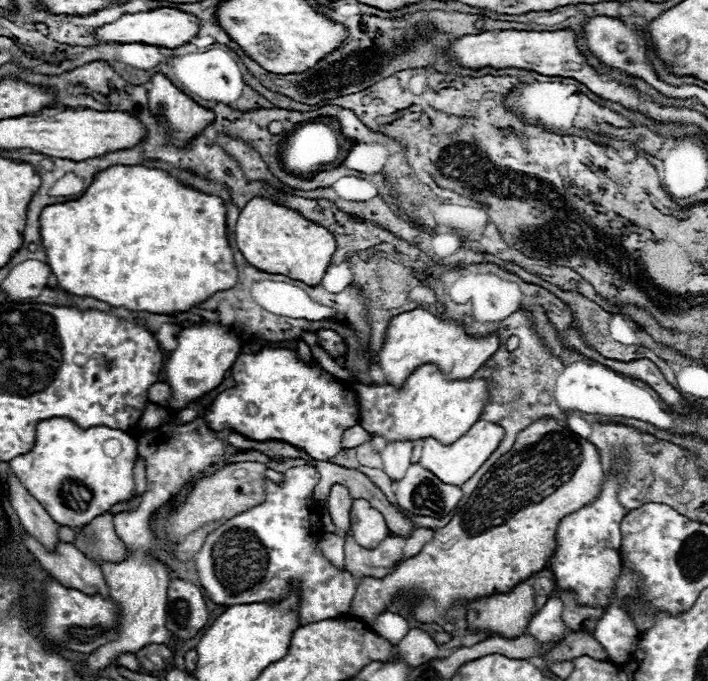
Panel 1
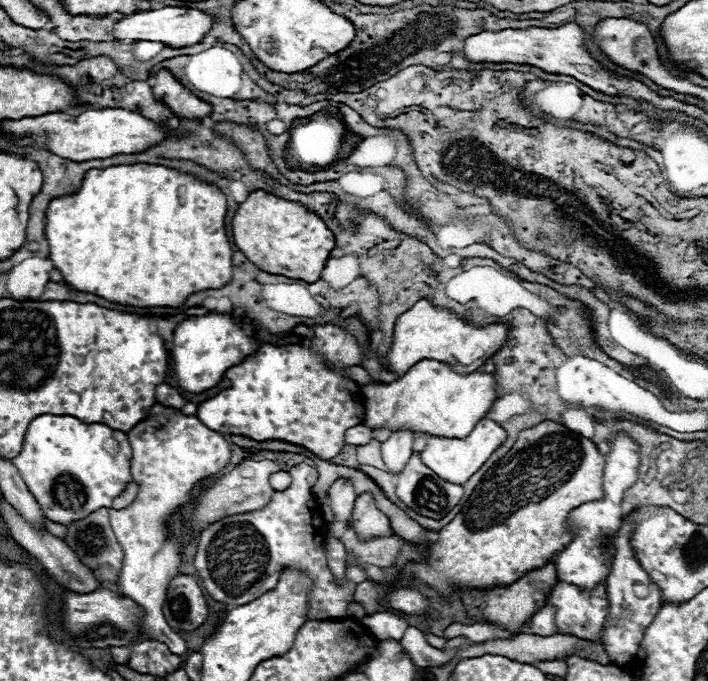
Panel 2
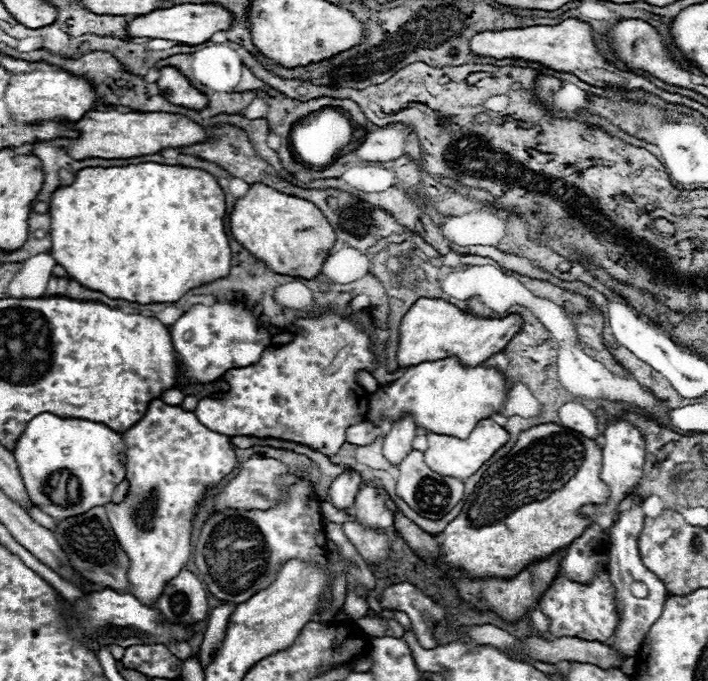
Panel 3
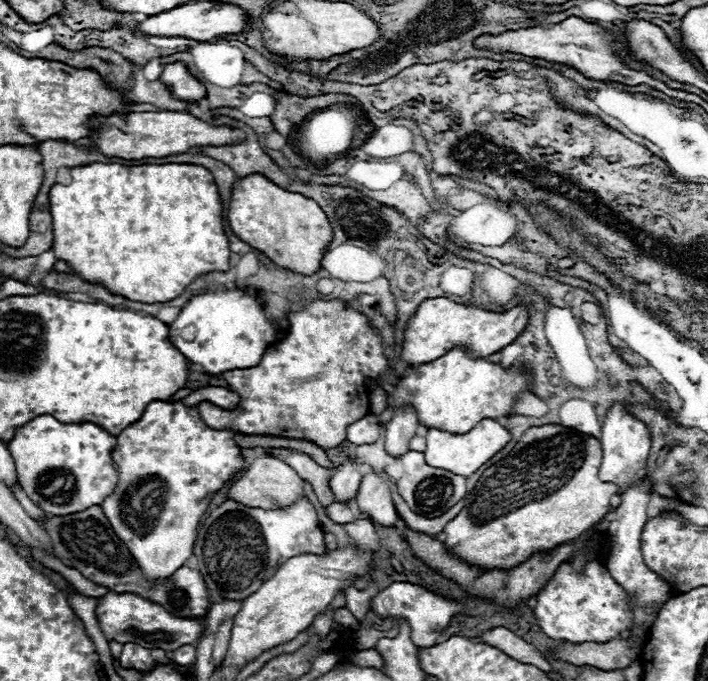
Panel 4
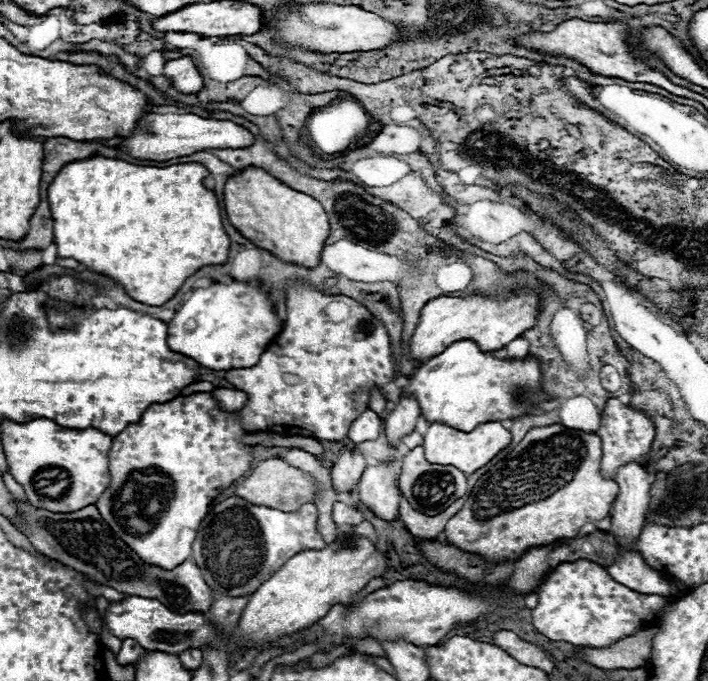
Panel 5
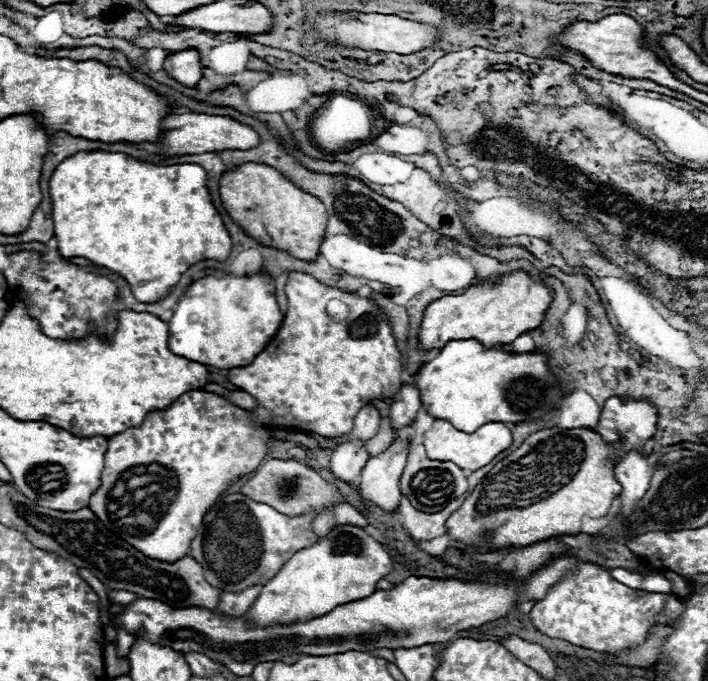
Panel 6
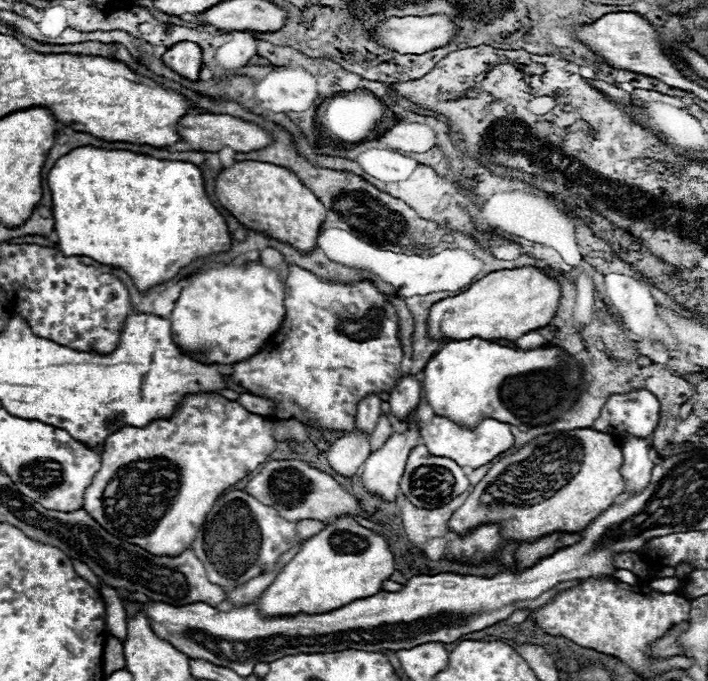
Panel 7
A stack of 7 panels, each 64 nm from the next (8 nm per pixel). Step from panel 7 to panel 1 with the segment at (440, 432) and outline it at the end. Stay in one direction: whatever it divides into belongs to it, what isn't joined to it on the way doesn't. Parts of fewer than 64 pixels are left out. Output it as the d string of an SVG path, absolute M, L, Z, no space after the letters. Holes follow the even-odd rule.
M478 420L462 438L458 438L450 446L444 446L444 444L436 442L434 438L424 440L424 450L422 450L420 466L424 470L430 470L432 474L436 474L444 484L462 486L490 458L490 454L498 448L498 444L502 442L502 438L504 438L504 430L498 424Z

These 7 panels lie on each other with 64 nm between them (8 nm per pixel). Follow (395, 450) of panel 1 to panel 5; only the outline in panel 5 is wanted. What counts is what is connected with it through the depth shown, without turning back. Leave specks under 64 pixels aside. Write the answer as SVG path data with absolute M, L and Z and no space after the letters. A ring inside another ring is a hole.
M412 396L410 398L400 398L396 408L390 412L390 416L384 422L386 438L392 444L392 448L396 448L406 434L414 432L418 416L420 416L418 402Z

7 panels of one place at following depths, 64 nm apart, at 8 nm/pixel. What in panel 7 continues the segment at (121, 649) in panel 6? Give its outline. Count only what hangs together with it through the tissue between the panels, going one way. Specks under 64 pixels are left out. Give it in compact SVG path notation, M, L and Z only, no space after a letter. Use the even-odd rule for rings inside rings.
M102 584L102 596L106 602L106 628L110 630L112 636L116 636L122 644L126 642L126 608L124 602L118 598L118 592L112 590L110 586Z

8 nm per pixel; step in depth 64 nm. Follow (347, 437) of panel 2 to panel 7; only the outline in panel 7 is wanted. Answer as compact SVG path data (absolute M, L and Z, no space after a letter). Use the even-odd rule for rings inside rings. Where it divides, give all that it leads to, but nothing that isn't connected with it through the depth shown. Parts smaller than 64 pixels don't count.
M370 394L368 398L364 398L360 404L358 404L358 412L356 412L356 428L366 432L368 436L374 432L376 424L378 424L378 418L382 414L380 410L380 404L382 400L376 396L376 394Z

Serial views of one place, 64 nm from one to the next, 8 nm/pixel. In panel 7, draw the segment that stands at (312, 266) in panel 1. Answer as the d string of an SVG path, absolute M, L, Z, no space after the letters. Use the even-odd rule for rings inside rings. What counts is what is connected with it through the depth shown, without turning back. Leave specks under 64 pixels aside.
M246 160L246 162L236 162L232 168L224 168L218 178L216 178L216 196L220 200L220 204L246 228L262 232L274 240L286 242L292 248L296 248L298 252L306 254L312 252L318 244L318 232L324 224L326 218L326 208L322 206L322 202L286 168L268 164L268 162L254 162L254 160Z

